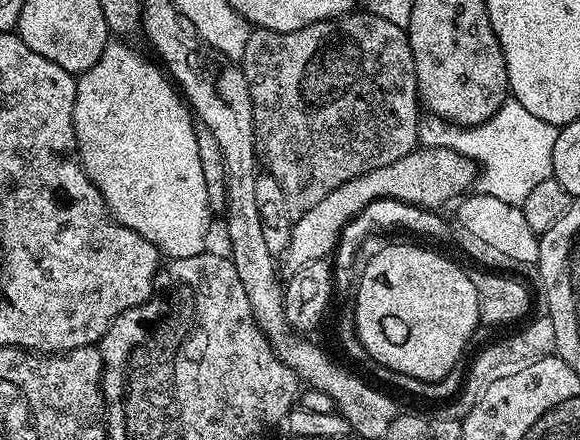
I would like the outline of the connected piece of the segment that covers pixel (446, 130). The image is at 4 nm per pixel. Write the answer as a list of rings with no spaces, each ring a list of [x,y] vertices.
[[[513,99],[504,101],[503,106],[497,111],[497,115],[493,115],[483,125],[452,125],[450,121],[442,121],[439,117],[428,116],[419,127],[419,145],[429,149],[452,149],[461,155],[468,157],[470,161],[475,162],[477,166],[477,189],[478,192],[485,195],[493,195],[493,199],[501,199],[510,205],[522,206],[525,195],[529,195],[529,191],[533,191],[533,187],[537,187],[537,183],[545,183],[545,179],[551,176],[551,168],[553,167],[553,143],[557,143],[557,135],[559,129],[554,125],[545,123],[545,119],[537,119],[537,115],[533,115],[529,111],[525,111],[525,107],[521,107],[521,103],[517,103]]]

